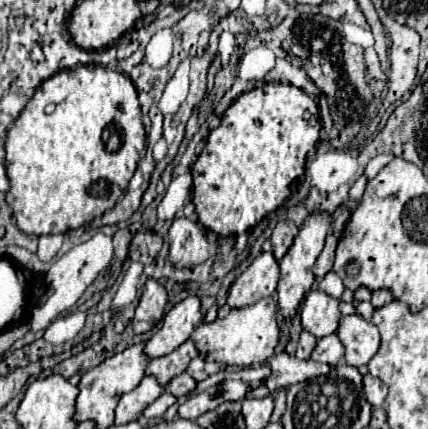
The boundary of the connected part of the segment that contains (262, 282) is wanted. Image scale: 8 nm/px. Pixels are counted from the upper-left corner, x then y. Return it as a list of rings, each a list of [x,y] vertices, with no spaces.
[[[261,251],[231,285],[227,303],[233,309],[253,305],[255,301],[269,297],[277,289],[277,283],[279,283],[279,261],[273,257],[273,253]]]

